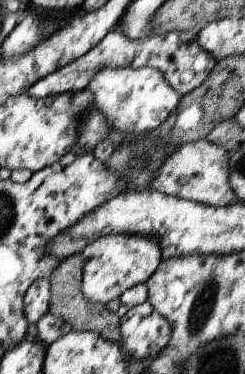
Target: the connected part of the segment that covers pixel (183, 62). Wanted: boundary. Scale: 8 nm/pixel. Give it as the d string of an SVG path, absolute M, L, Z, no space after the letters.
M114 29L86 55L79 57L62 69L57 69L48 77L40 79L38 83L28 89L27 94L40 99L40 97L56 95L56 93L66 93L66 91L82 91L94 79L94 75L104 67L112 67L112 69L151 67L153 70L160 71L164 79L167 79L167 83L183 96L200 87L208 79L212 69L216 67L216 62L210 53L200 49L200 45L196 43L195 33L170 31L166 35L158 35L158 37L149 38L146 41L132 41L118 29Z

